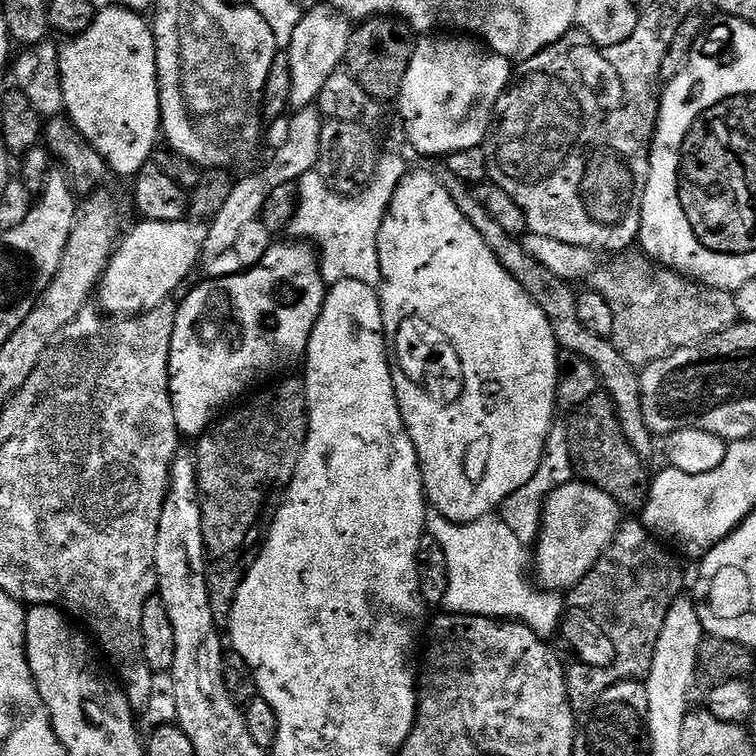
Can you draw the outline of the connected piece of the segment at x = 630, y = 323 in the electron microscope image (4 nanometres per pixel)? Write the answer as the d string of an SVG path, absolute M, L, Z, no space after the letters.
M620 254L609 264L601 263L590 277L592 288L612 311L610 339L622 358L633 369L643 364L666 361L673 354L694 346L714 334L722 334L737 323L736 298L733 293L708 288L689 280L670 268L643 255Z

